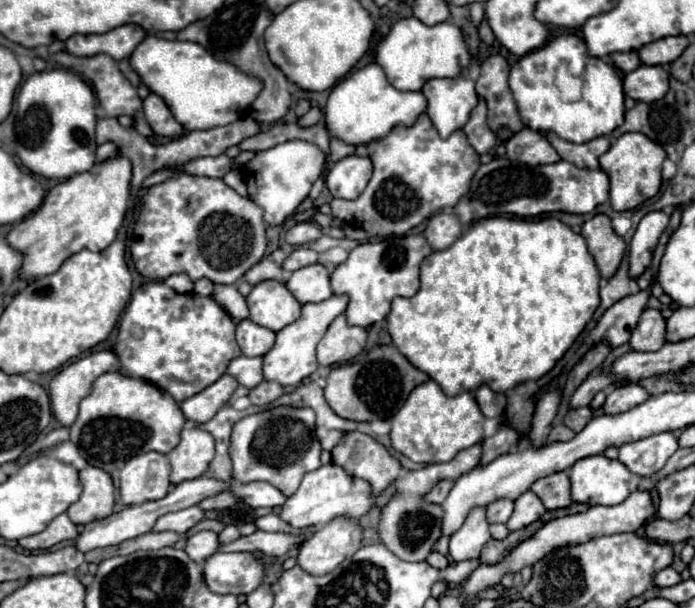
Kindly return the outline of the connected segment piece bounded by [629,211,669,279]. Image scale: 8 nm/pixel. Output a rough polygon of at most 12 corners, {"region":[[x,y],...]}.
{"region":[[651,211],[629,245],[629,277],[651,265],[669,215]]}

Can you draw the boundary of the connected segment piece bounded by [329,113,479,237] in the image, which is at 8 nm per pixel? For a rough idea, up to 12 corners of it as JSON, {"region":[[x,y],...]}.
{"region":[[427,113],[367,145],[373,177],[331,215],[405,235],[467,195],[479,155]]}

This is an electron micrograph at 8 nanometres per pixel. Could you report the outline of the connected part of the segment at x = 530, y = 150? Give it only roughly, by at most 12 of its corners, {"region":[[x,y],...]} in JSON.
{"region":[[531,129],[507,139],[507,157],[527,165],[557,163],[551,143]]}

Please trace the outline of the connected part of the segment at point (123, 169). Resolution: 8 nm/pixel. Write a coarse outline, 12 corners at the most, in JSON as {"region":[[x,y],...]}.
{"region":[[119,153],[55,185],[7,233],[23,277],[107,249],[129,203]]}

